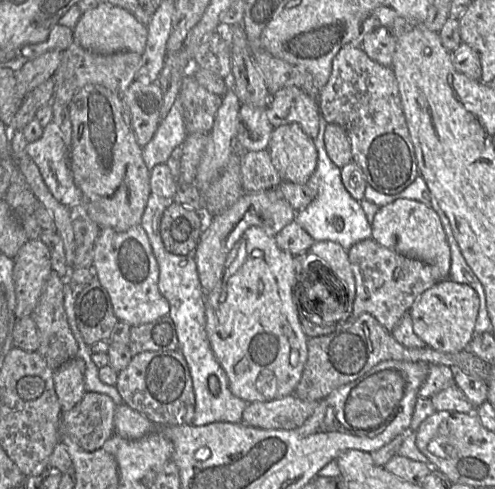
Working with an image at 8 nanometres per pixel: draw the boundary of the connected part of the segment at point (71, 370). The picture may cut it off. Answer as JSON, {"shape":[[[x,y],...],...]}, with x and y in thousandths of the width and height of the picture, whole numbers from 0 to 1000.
{"shape":[[[149,730],[109,757],[109,791],[125,845],[156,828],[174,804],[172,740]]]}

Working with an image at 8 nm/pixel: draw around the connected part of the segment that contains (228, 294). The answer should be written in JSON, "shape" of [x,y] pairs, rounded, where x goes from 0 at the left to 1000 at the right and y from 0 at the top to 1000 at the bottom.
{"shape":[[[505,464],[491,476],[491,481],[467,509],[457,530],[442,583],[434,589],[434,593],[416,601],[416,681],[420,687],[424,710],[440,742],[459,765],[463,777],[463,793],[467,802],[477,812],[487,814],[499,824],[549,820],[594,806],[596,793],[604,783],[610,771],[612,757],[616,753],[622,730],[622,689],[616,685],[602,648],[602,628],[606,628],[608,632],[610,620],[612,634],[616,638],[616,620],[612,611],[604,609],[602,601],[596,613],[598,560],[594,554],[592,526],[592,521],[568,511],[560,503],[556,483],[541,481],[533,470],[523,464]]]}

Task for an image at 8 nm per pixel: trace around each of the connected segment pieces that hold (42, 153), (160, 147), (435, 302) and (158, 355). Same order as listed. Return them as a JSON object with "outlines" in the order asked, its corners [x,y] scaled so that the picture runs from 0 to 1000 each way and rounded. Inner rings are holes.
{"outlines":[[[[101,249],[89,264],[85,278],[63,292],[57,292],[51,309],[63,327],[77,342],[87,370],[107,403],[133,423],[147,423],[166,417],[166,395],[149,374],[139,339],[139,305],[127,290],[119,262],[111,252]]],[[[360,198],[339,233],[325,243],[307,284],[287,303],[301,352],[321,335],[333,335],[349,307],[364,301],[378,278],[370,215]]],[[[899,569],[851,599],[834,618],[826,634],[834,679],[877,716],[901,722],[937,716],[958,687],[968,622],[968,607],[956,589]]],[[[362,716],[287,720],[238,761],[236,798],[251,822],[319,871],[388,869],[394,806],[378,740]]]]}

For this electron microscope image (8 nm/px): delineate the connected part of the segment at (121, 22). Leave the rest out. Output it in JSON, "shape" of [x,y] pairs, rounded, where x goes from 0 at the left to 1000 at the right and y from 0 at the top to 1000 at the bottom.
{"shape":[[[200,6],[192,18],[166,27],[147,57],[149,84],[176,102],[212,110],[238,104],[287,110],[295,94],[297,70],[297,55],[271,31],[248,16],[216,6]]]}

